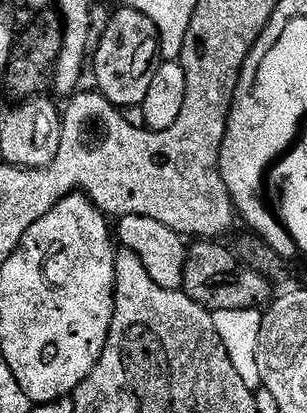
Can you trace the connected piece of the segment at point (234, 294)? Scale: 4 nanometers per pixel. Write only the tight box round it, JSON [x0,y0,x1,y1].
[181,238,272,313]

